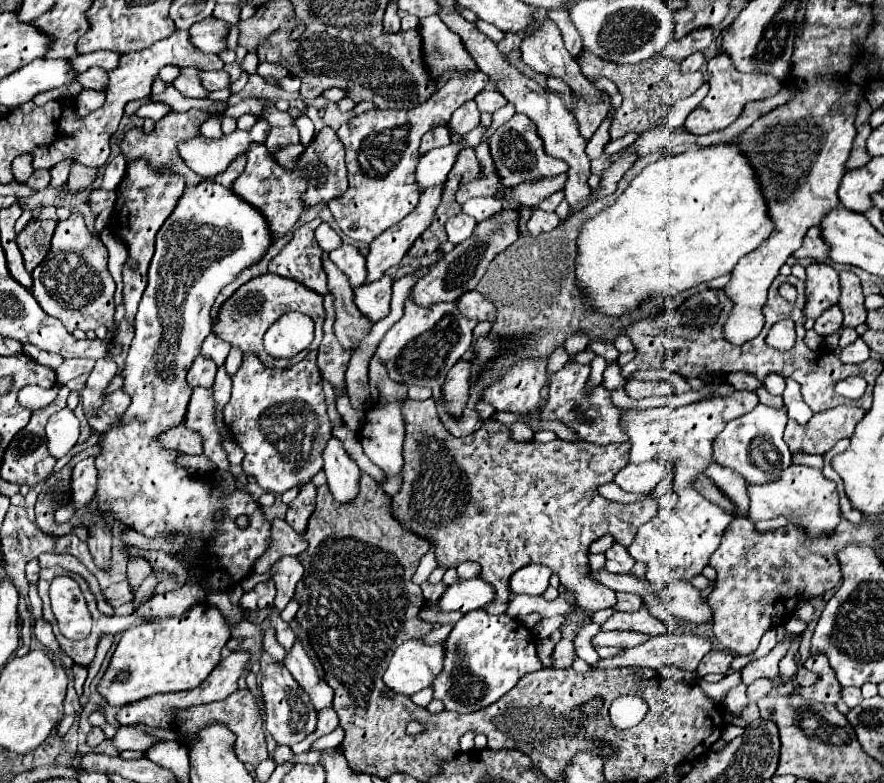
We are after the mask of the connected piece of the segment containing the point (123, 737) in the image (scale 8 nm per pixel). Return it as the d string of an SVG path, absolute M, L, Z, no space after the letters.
M119 727L117 733L111 739L111 745L117 747L119 753L125 751L125 749L133 749L133 751L143 751L145 753L153 743L157 743L153 737L141 733L137 729L133 729L133 727Z

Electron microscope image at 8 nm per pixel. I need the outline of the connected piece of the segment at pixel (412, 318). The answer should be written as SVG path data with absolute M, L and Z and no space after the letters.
M413 301L405 303L403 317L385 333L381 343L375 349L375 357L387 367L387 373L393 381L403 385L421 385L433 389L433 399L439 409L439 417L443 425L455 437L471 435L481 425L481 417L477 413L463 413L461 417L453 417L447 413L447 403L443 399L441 385L449 373L449 369L463 357L469 349L473 339L473 329L477 321L465 319L457 309L455 303L439 303L431 307L419 307Z

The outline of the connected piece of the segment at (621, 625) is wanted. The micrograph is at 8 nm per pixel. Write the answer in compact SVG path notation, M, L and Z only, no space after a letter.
M647 609L635 611L635 613L615 613L613 617L607 619L607 623L601 627L603 631L611 631L611 629L619 629L619 631L671 631L669 623L661 621L659 617L655 617L653 613L649 613Z

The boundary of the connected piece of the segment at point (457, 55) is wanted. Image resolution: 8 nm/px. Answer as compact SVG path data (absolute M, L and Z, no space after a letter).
M439 15L421 19L419 31L423 33L423 51L427 65L435 75L441 77L447 71L477 69L475 61L471 61L471 55L463 49L459 37L447 29Z

